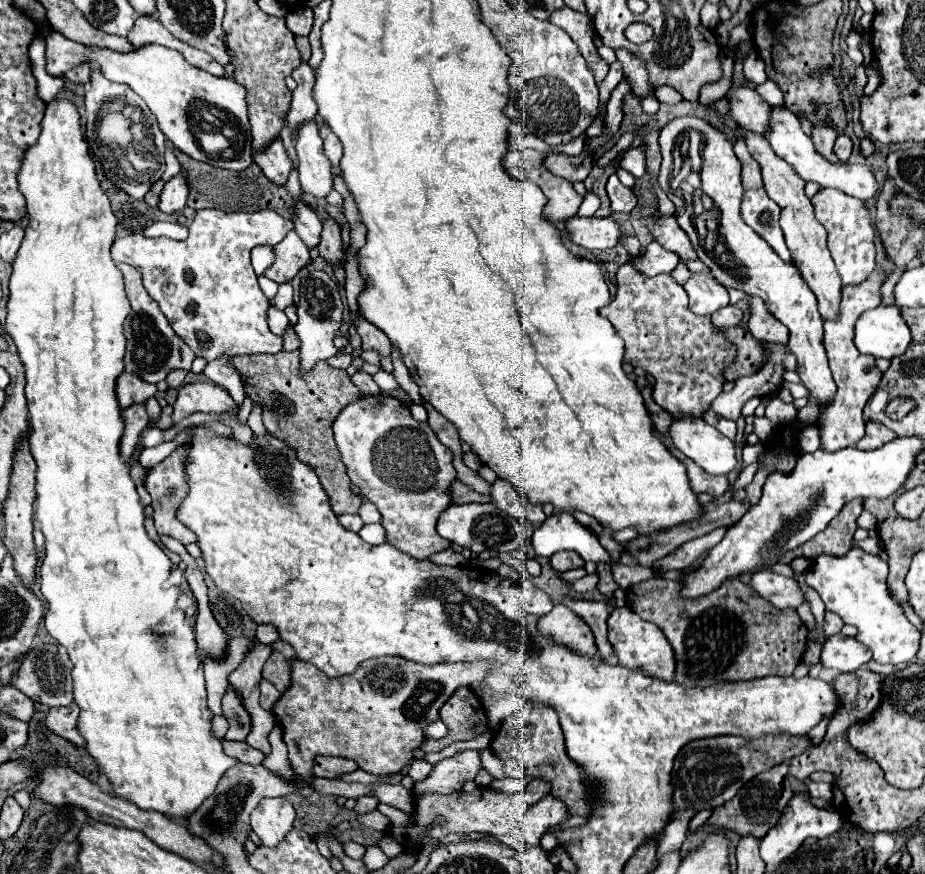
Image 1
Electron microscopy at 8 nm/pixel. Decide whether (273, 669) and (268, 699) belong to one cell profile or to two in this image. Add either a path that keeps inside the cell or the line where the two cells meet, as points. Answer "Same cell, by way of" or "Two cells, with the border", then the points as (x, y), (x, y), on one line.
Two cells, with the border (263, 677), (266, 680), (269, 680), (272, 684), (274, 684), (274, 686), (276, 686), (276, 688), (281, 693)

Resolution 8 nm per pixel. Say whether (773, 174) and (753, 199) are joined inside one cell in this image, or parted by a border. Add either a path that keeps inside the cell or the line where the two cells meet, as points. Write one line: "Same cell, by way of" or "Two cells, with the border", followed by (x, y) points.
Two cells, with the border (761, 185), (764, 187), (766, 194), (781, 208), (779, 225), (782, 229), (786, 244), (788, 245), (788, 248), (790, 249), (792, 255), (791, 262)

